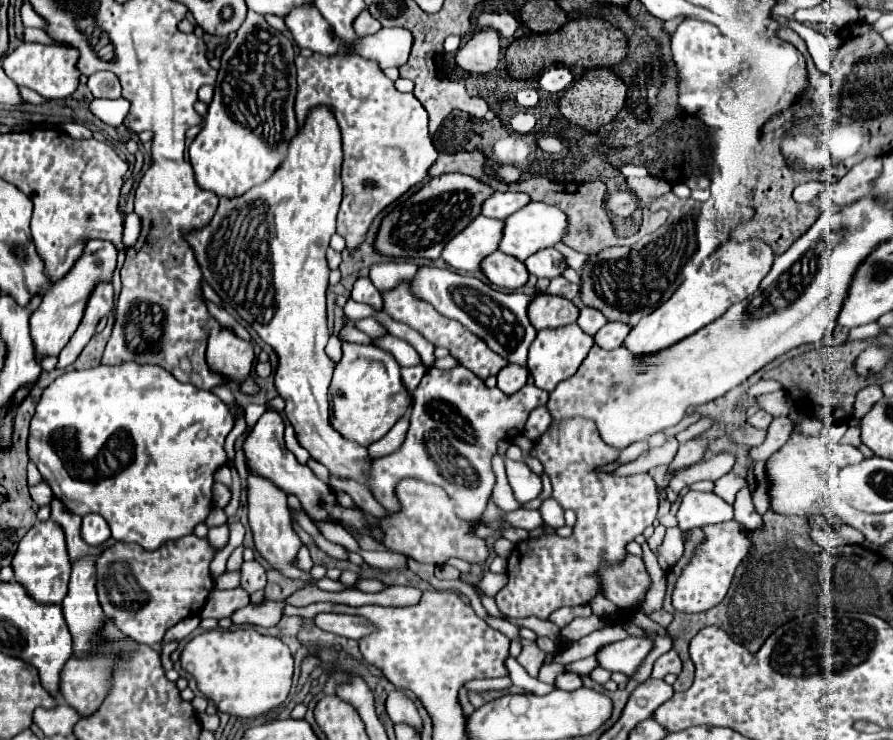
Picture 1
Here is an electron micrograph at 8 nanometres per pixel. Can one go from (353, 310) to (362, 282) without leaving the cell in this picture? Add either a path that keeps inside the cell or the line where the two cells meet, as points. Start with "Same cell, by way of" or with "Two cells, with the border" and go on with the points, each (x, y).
Two cells, with the border (351, 297), (355, 301), (358, 301), (360, 304), (370, 305), (370, 308), (373, 308), (374, 312), (378, 314)

